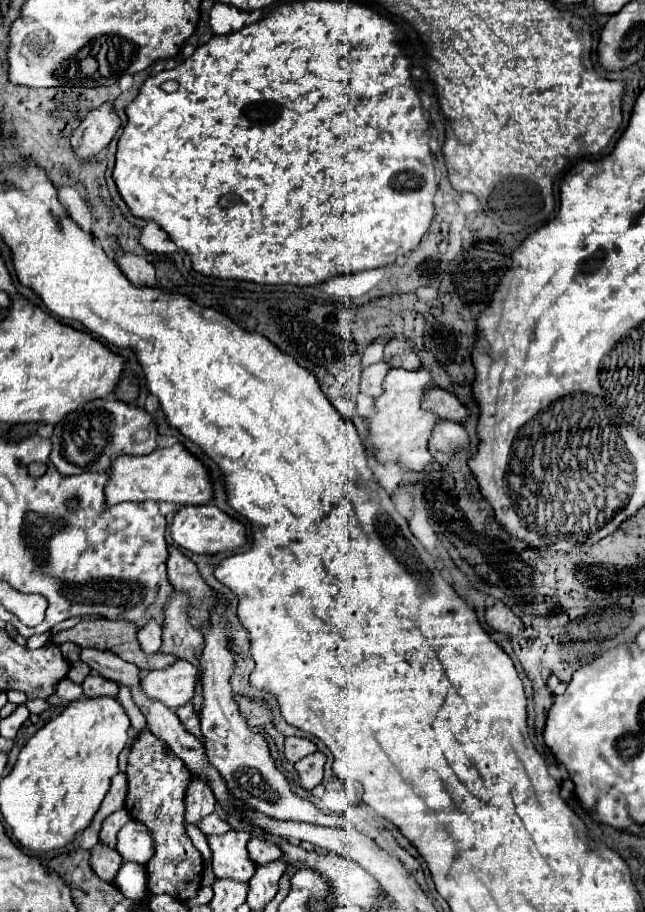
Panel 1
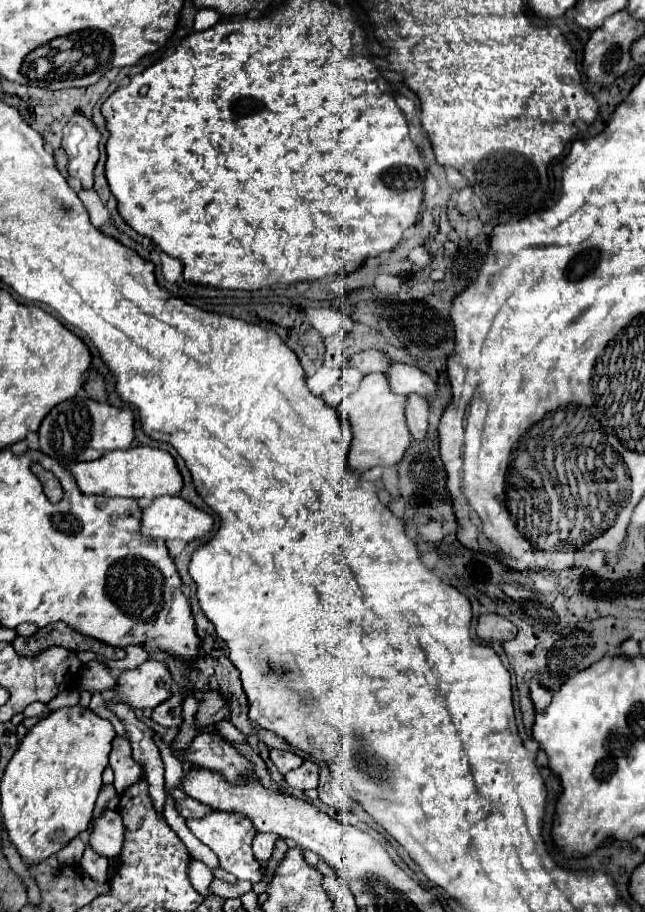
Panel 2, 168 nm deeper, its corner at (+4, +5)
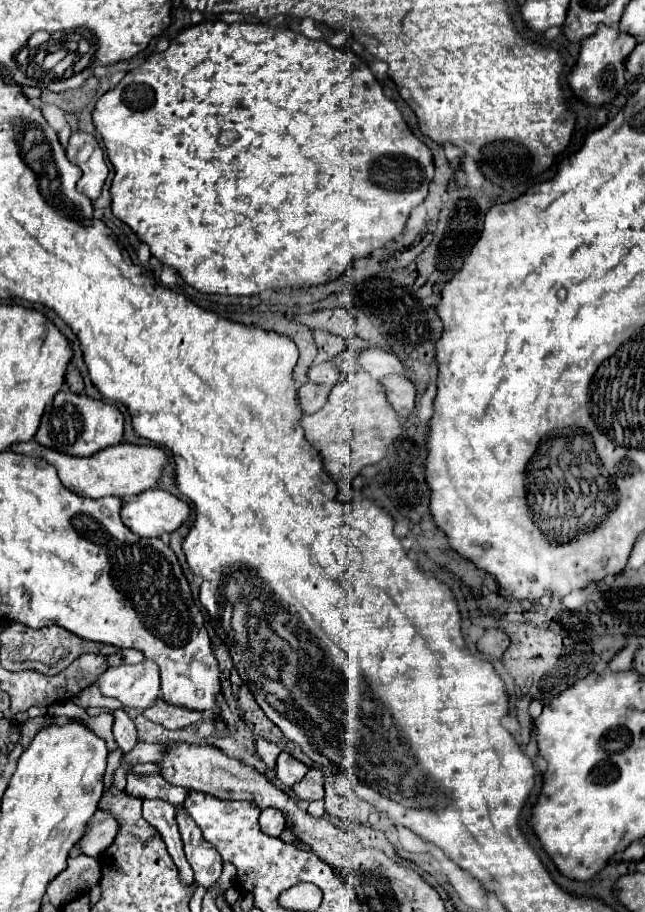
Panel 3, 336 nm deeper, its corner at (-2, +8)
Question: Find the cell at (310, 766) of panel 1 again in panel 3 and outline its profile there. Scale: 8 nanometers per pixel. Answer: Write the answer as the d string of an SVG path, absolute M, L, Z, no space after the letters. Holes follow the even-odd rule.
M311 768L305 778L293 786L293 792L301 798L301 800L321 800L323 798L323 774L317 768Z

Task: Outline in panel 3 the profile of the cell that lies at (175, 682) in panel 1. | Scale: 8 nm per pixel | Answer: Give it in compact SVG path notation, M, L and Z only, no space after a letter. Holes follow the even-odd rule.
M145 660L133 666L109 668L99 676L97 686L103 696L117 698L127 708L145 710L153 706L161 694L159 666Z

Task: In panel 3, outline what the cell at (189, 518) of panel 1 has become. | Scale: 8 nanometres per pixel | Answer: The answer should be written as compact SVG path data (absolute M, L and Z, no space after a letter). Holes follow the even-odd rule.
M151 488L143 494L127 500L121 510L123 524L137 536L153 538L171 534L189 518L189 506L177 496Z

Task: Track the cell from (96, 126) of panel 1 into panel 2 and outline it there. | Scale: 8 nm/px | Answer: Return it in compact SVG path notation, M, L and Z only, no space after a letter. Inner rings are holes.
M77 113L71 119L71 123L77 123L85 131L85 137L79 141L75 153L67 151L67 155L69 155L67 171L69 171L69 177L79 179L85 189L91 189L93 187L93 169L95 169L95 165L99 161L97 145L101 141L101 133L95 127L95 123L89 117L81 115L81 113Z

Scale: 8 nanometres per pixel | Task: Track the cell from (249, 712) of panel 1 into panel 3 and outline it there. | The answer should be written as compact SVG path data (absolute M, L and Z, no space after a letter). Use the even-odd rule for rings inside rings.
M157 698L157 702L151 708L143 710L143 716L149 718L151 722L161 724L167 730L179 730L183 726L189 726L189 724L201 720L199 712L183 710L183 708L177 708L177 706L169 706L163 698Z

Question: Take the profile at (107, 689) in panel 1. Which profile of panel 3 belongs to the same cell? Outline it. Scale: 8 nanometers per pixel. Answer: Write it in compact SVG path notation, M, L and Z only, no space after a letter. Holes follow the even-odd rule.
M145 798L143 800L143 818L151 826L155 826L159 830L159 834L163 836L167 850L179 868L179 880L185 886L193 886L195 878L193 878L193 870L183 852L183 842L181 842L177 822L175 822L175 806L171 806L165 800L159 800L159 798L155 798L155 800Z

